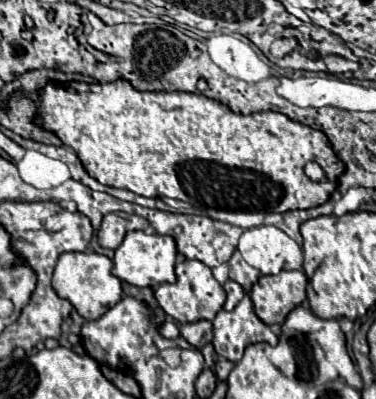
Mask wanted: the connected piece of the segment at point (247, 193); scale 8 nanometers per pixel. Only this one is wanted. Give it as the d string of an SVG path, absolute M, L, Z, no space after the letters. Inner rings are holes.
M114 80L108 84L88 84L88 82L68 82L68 84L56 84L56 82L46 82L46 86L40 88L38 92L38 114L34 118L34 124L54 132L64 146L72 148L76 152L76 156L80 158L80 162L84 164L86 172L96 178L98 182L106 184L106 186L114 186L114 188L126 188L132 190L134 194L140 196L150 196L150 198L158 198L158 196L168 196L168 198L176 198L182 202L188 202L196 208L222 208L222 210L262 210L262 212L288 212L288 210L306 210L306 208L314 208L324 204L338 182L338 176L344 172L344 164L338 160L338 156L334 154L334 150L328 144L328 138L310 128L304 126L300 122L290 120L288 116L280 114L280 112L256 112L256 114L236 114L232 112L228 106L224 106L218 100L206 98L204 94L190 94L190 92L140 92L136 90L128 80ZM306 162L318 162L322 166L322 170L326 172L326 182L314 182L304 174L304 164Z

